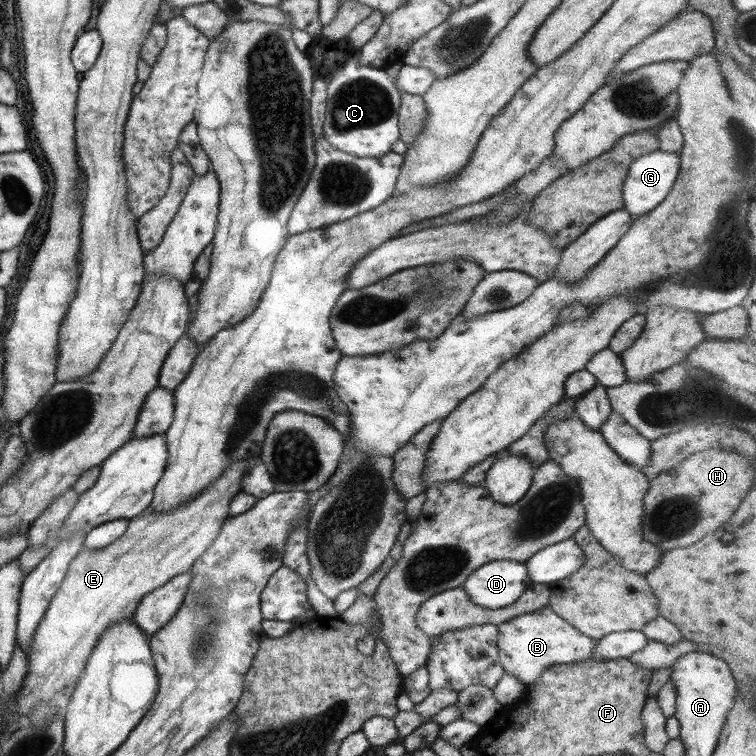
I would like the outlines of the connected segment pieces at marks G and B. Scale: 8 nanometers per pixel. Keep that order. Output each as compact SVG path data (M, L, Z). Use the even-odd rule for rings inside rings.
M657 149L638 157L631 163L628 175L623 181L623 187L621 187L623 209L633 218L652 211L673 188L676 176L679 174L679 167L680 158L674 152L663 152Z
M547 606L497 625L499 665L504 674L511 675L526 686L533 684L551 666L587 660L595 643L595 640L575 630Z

